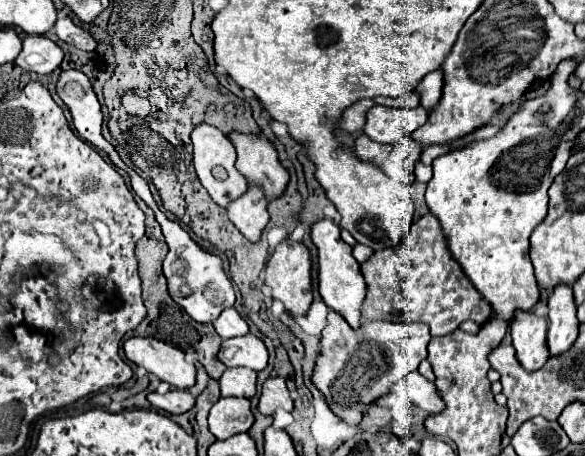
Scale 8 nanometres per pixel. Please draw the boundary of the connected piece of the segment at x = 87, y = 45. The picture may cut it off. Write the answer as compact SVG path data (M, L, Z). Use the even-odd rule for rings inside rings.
M63 17L63 19L59 19L55 23L55 33L65 43L69 43L69 45L73 45L77 49L83 49L83 51L95 51L97 45L99 45L99 41L89 31L75 25L69 17Z

